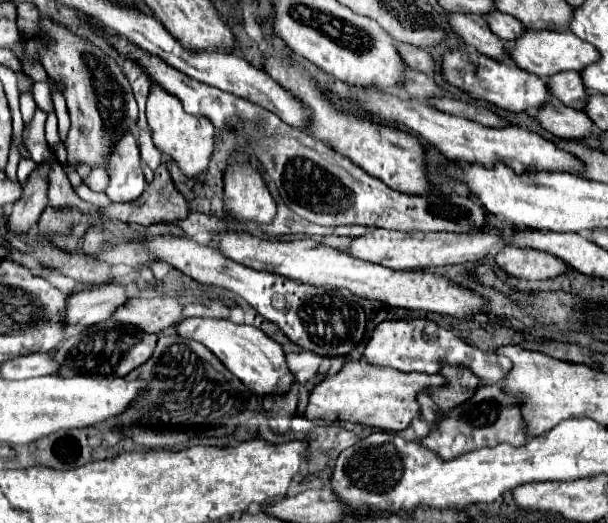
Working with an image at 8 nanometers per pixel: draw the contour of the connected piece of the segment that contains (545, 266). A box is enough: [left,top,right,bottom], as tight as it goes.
[496,245,566,279]

